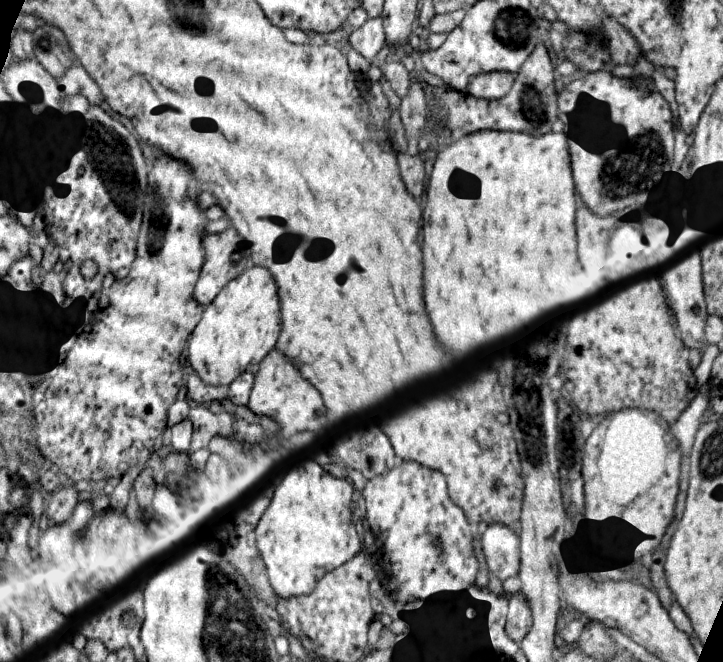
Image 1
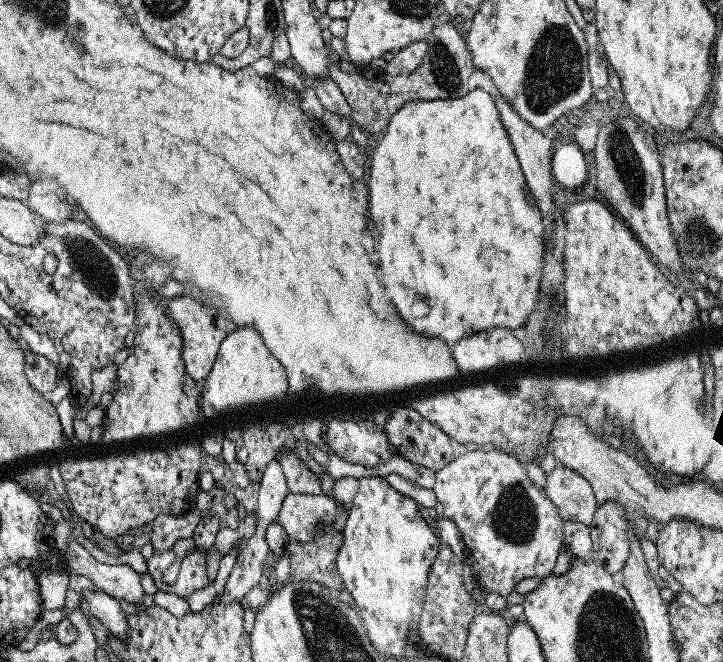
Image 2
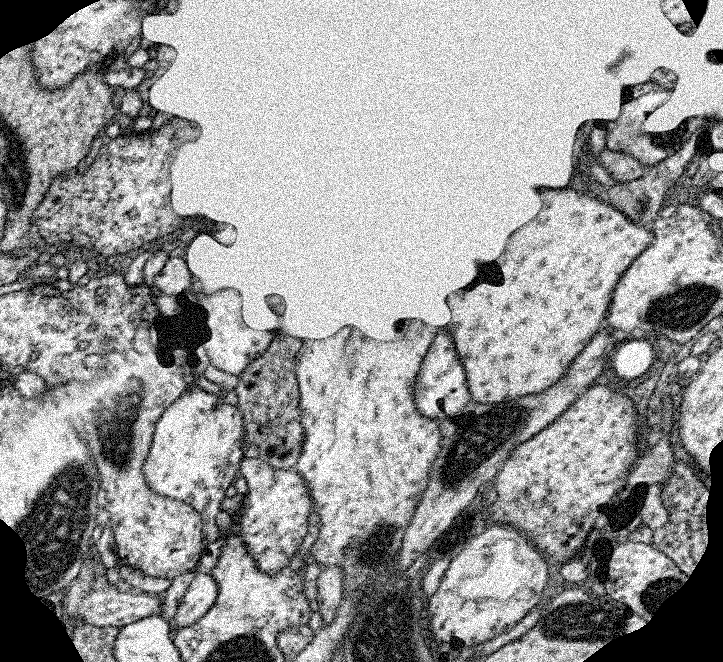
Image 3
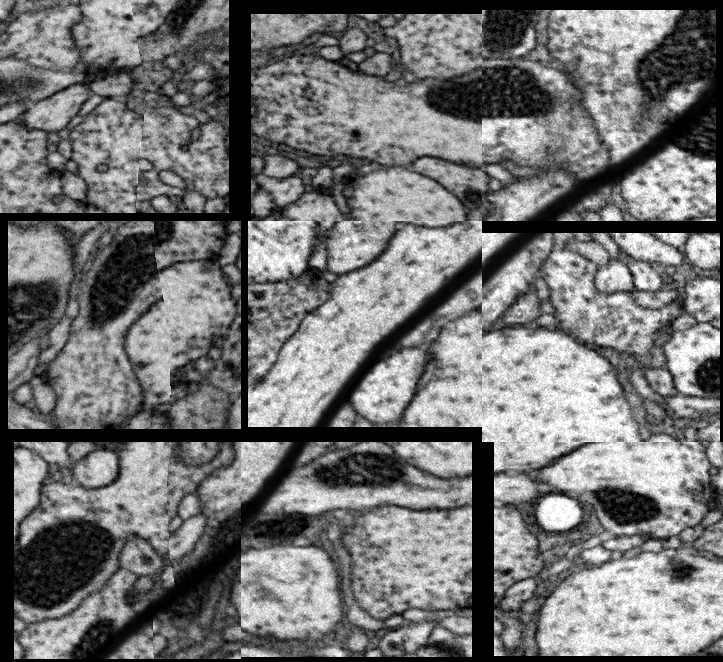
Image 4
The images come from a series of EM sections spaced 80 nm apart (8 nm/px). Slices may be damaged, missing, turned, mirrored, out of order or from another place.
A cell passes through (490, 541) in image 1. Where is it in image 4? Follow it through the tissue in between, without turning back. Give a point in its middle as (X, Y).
(176, 545)

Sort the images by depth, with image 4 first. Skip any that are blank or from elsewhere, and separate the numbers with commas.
4, 3, 1, 2

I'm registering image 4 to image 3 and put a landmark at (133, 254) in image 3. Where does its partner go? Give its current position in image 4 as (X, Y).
(264, 149)

